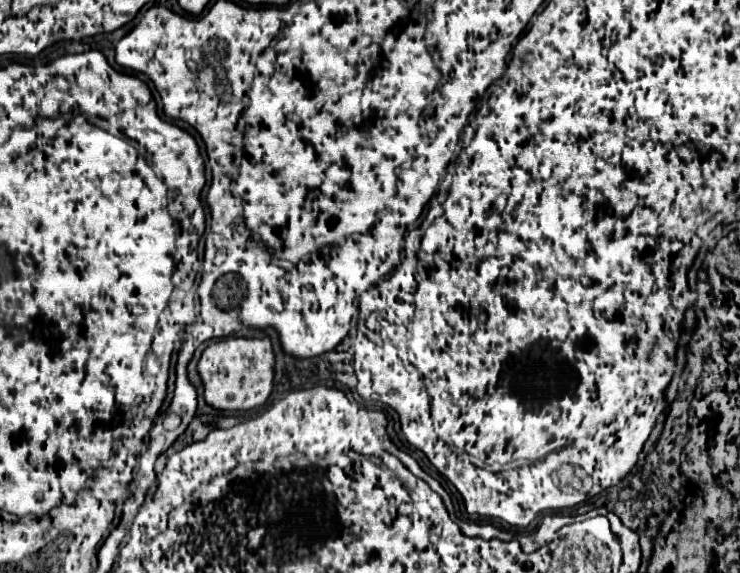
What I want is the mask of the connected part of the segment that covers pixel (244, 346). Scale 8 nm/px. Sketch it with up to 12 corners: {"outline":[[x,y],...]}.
{"outline":[[229,336],[199,360],[205,400],[249,410],[273,392],[271,338]]}

